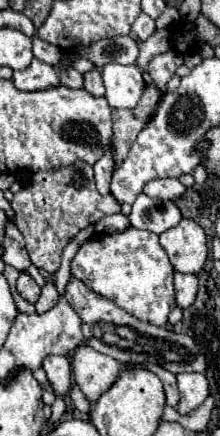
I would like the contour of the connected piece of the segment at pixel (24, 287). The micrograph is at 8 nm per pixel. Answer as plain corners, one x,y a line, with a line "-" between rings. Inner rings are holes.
24,272
20,274
16,288
18,288
18,292
22,294
22,298
24,298
24,300
28,300
30,304
34,304
34,302
38,300
40,290
42,290
42,288
34,282
34,278
32,278
30,274
24,274

